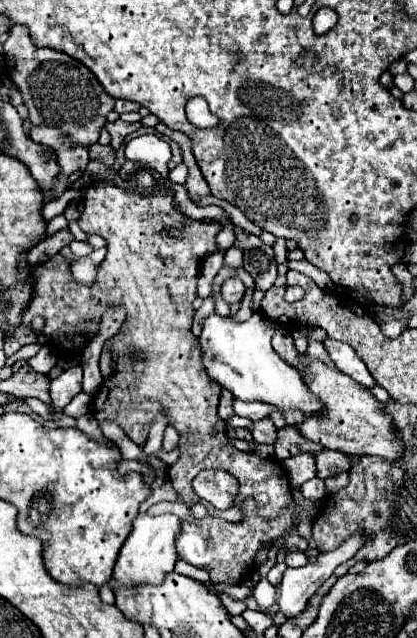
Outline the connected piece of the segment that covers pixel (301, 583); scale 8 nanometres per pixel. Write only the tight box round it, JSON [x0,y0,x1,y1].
[276,533,366,617]

